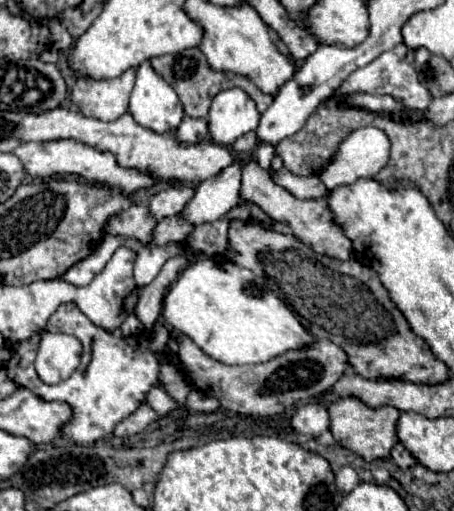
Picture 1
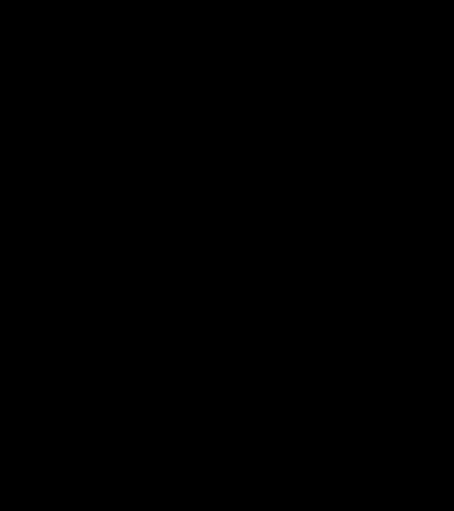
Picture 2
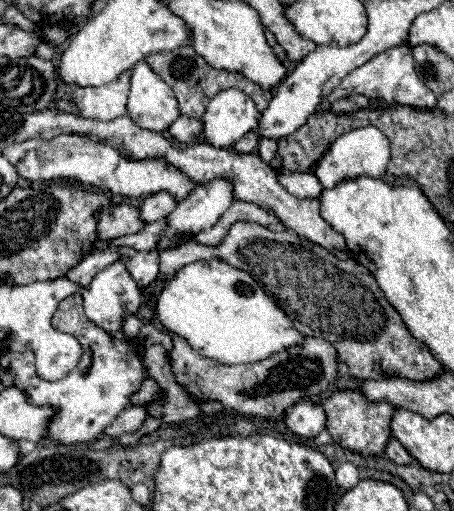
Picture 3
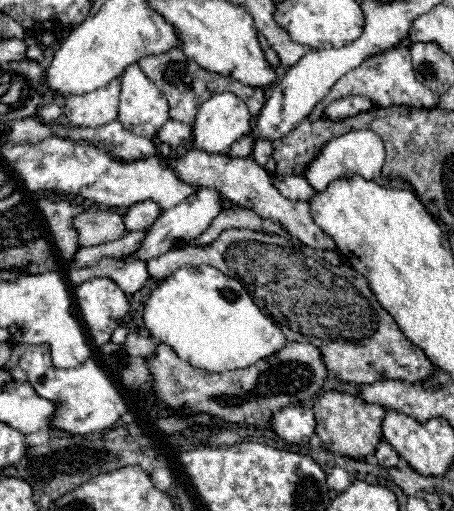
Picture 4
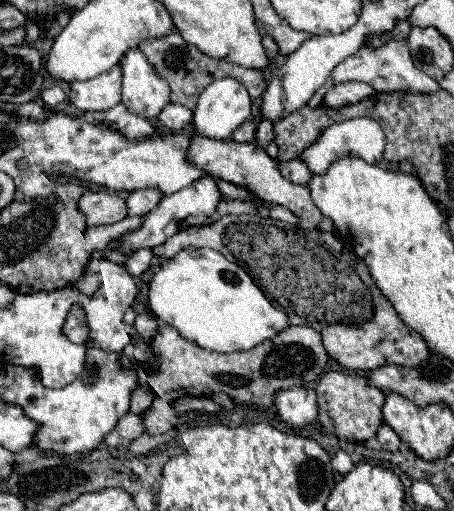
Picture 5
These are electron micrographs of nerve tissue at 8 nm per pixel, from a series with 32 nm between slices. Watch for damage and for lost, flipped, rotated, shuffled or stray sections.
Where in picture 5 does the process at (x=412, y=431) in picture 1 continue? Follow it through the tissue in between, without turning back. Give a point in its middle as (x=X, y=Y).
(x=431, y=431)

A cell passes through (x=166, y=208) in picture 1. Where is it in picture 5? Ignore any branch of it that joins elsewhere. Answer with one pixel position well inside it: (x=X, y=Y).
(x=140, y=202)

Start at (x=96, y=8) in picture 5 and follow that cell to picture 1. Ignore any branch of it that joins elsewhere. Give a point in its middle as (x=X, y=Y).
(x=144, y=18)

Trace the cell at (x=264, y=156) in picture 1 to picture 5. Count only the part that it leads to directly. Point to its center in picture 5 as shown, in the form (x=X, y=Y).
(x=265, y=131)

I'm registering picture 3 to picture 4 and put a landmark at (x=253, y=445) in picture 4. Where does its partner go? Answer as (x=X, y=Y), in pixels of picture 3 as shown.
(x=266, y=437)

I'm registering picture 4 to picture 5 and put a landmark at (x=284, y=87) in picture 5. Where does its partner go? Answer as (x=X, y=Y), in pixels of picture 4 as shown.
(x=282, y=101)

